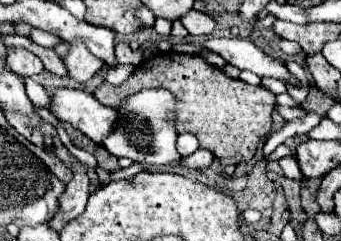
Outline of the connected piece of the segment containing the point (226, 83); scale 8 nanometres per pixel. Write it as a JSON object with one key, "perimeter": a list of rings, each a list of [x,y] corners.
{"perimeter":[[[174,50],[156,52],[156,56],[142,60],[120,86],[110,86],[104,82],[100,88],[96,88],[94,96],[104,106],[114,108],[114,104],[120,106],[124,98],[144,88],[170,90],[176,98],[176,132],[194,134],[200,148],[210,150],[224,166],[238,166],[240,162],[252,160],[261,139],[270,133],[272,112],[276,106],[276,96],[270,90],[234,80],[220,68],[204,62],[204,58],[178,54]]]}

